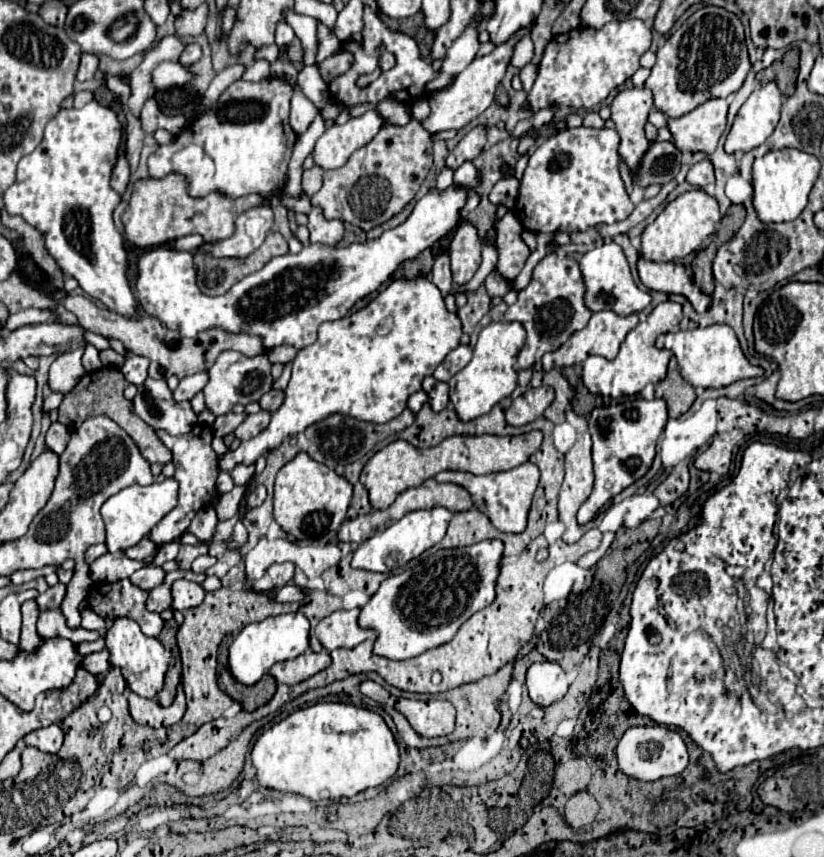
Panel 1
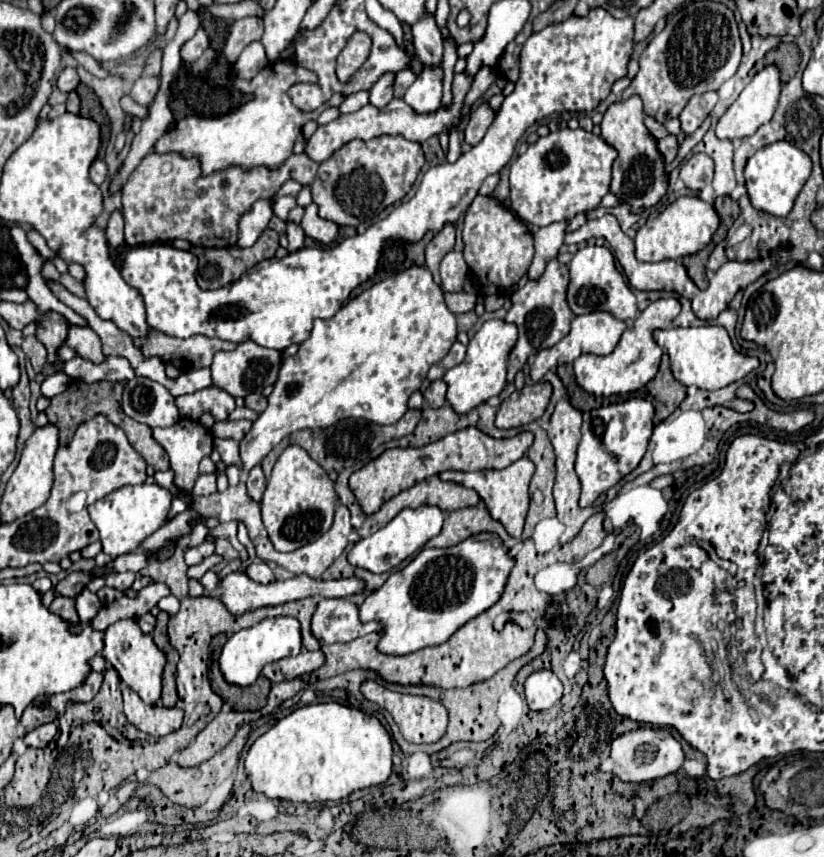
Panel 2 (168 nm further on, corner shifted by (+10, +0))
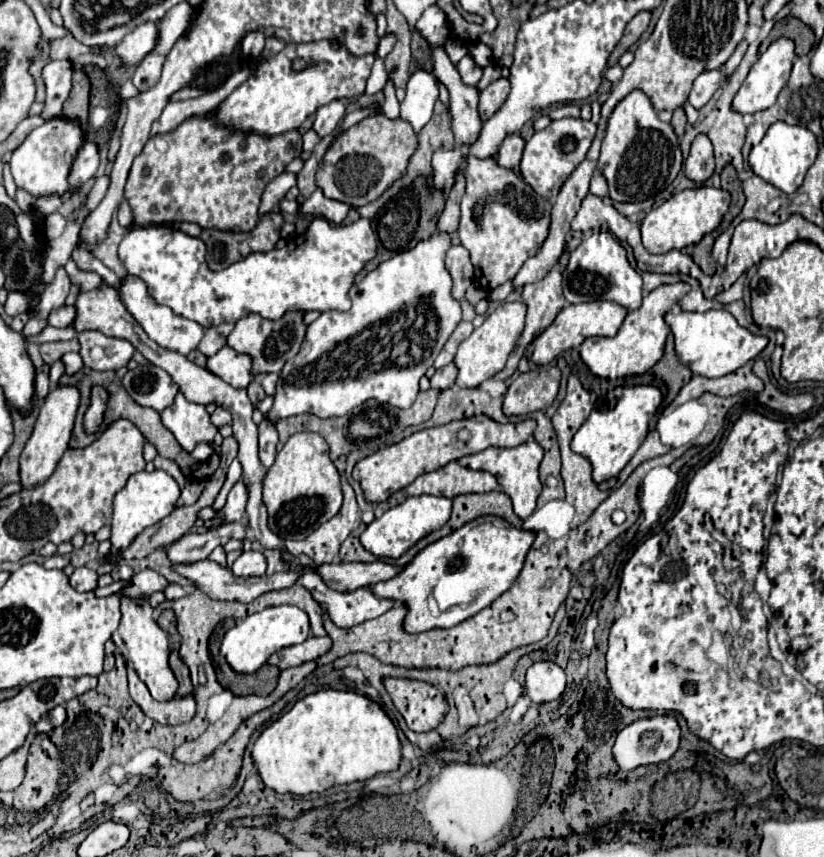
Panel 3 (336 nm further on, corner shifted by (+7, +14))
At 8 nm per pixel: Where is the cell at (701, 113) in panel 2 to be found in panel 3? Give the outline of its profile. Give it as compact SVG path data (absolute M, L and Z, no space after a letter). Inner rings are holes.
M705 70L701 72L695 82L693 82L693 90L689 94L689 102L699 110L703 108L711 96L715 94L717 86L719 86L719 80L721 80L721 72L719 70Z

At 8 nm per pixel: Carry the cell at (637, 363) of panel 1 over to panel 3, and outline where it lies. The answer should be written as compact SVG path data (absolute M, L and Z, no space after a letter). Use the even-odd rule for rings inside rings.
M677 282L677 284L665 284L655 288L653 292L649 292L643 302L641 308L637 310L629 310L627 318L623 320L619 332L613 338L587 338L581 344L581 358L587 364L587 368L599 376L599 378L607 378L607 380L615 380L615 378L625 378L625 376L635 376L635 374L645 374L653 364L657 364L663 356L663 348L665 348L665 340L669 334L669 326L665 326L663 316L691 290L689 284L685 282Z

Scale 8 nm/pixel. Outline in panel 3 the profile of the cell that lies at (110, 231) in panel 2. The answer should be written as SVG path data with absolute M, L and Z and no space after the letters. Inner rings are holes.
M123 200L121 202L121 206L119 206L119 214L117 214L117 218L119 218L119 224L121 226L131 226L133 224L133 214L131 214L131 206Z

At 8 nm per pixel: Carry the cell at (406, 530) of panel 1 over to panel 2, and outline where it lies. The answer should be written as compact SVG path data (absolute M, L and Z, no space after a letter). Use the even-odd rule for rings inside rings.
M418 506L412 510L402 510L392 522L388 522L384 528L380 528L376 534L366 536L358 540L352 550L348 552L348 562L352 566L370 570L370 572L390 572L394 566L398 566L402 560L418 552L430 538L434 538L442 530L444 512L436 506Z

